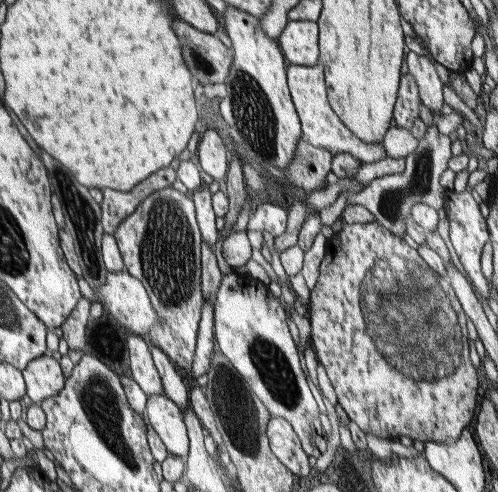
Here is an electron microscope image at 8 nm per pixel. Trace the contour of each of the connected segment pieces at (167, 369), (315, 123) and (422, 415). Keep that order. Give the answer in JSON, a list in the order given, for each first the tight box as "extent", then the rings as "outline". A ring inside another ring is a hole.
[{"extent":[149,344,189,412],"outline":[[[149,344],[149,352],[153,358],[153,364],[157,368],[157,376],[159,376],[159,384],[161,384],[161,394],[167,396],[171,402],[175,402],[175,406],[185,412],[189,408],[189,394],[181,382],[181,376],[173,370],[171,360],[163,354],[161,348],[151,346]]]},{"extent":[287,64,387,162],"outline":[[[289,64],[287,66],[287,84],[291,86],[291,100],[295,102],[299,120],[303,120],[303,136],[311,146],[317,148],[325,148],[331,154],[351,154],[357,160],[365,162],[377,162],[381,158],[387,156],[387,150],[383,148],[383,144],[379,140],[375,142],[365,142],[361,138],[357,138],[345,124],[343,120],[335,114],[335,110],[331,108],[329,100],[327,100],[327,86],[325,86],[325,72],[323,72],[323,64],[315,64],[315,66],[299,66],[299,64]]]},{"extent":[309,222,481,442],"outline":[[[377,222],[343,224],[343,228],[327,240],[325,256],[321,260],[321,266],[319,266],[319,278],[313,286],[313,290],[309,292],[309,324],[311,324],[313,354],[315,354],[317,362],[325,366],[325,374],[327,374],[331,386],[335,388],[339,406],[343,408],[347,418],[359,426],[359,430],[371,432],[379,438],[395,438],[397,440],[397,438],[405,436],[405,438],[421,440],[421,442],[425,442],[425,440],[443,442],[447,438],[457,440],[461,436],[463,428],[469,428],[469,430],[475,428],[477,410],[481,404],[481,392],[479,392],[479,384],[477,384],[477,376],[475,376],[475,364],[471,364],[471,330],[473,330],[473,324],[471,324],[471,320],[467,320],[467,314],[459,306],[459,296],[455,296],[455,290],[451,290],[451,282],[447,280],[447,276],[435,272],[423,258],[419,258],[417,250],[409,248],[399,236],[395,236],[393,232],[383,228],[381,224],[377,224]],[[369,300],[375,300],[375,304],[379,304],[379,318],[383,312],[383,322],[379,324],[379,338],[385,342],[385,348],[379,348],[379,340],[375,340],[375,336],[371,332],[371,316],[367,316]]]}]

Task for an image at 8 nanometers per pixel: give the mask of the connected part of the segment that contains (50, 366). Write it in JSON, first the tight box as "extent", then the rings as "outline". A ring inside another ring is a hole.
{"extent":[23,356,63,404],"outline":[[[39,356],[37,360],[31,360],[23,372],[25,380],[25,394],[31,398],[31,404],[37,404],[41,400],[47,400],[49,396],[55,396],[57,392],[63,392],[63,376],[57,364],[57,356]]]}

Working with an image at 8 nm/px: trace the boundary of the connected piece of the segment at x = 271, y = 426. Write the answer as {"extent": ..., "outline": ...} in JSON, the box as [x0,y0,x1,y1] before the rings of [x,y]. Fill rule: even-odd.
{"extent":[267,416,309,476],"outline":[[[271,416],[267,422],[267,438],[273,454],[279,458],[279,462],[285,464],[287,470],[295,472],[297,476],[309,474],[309,458],[303,452],[299,436],[285,418]]]}

